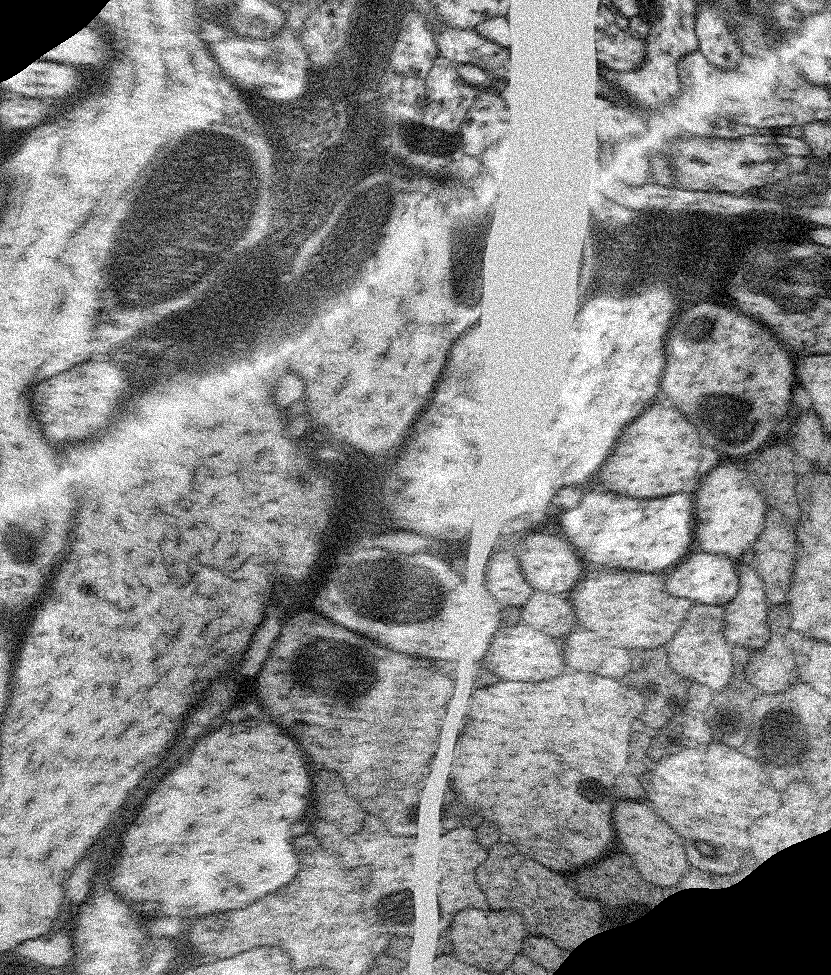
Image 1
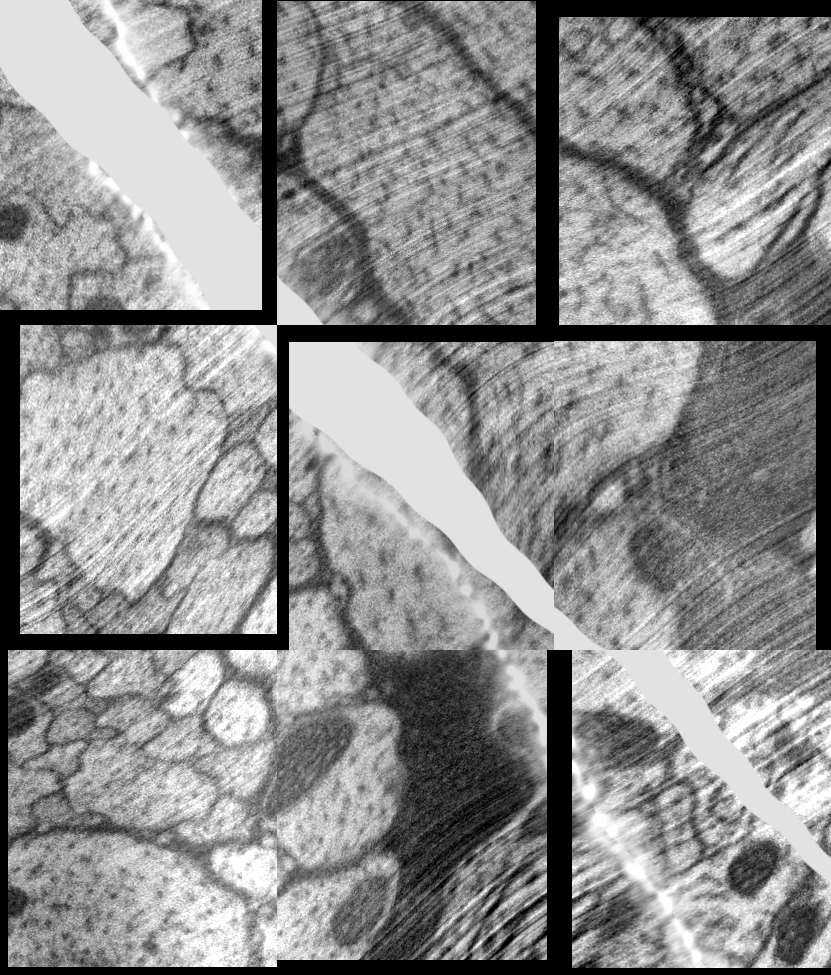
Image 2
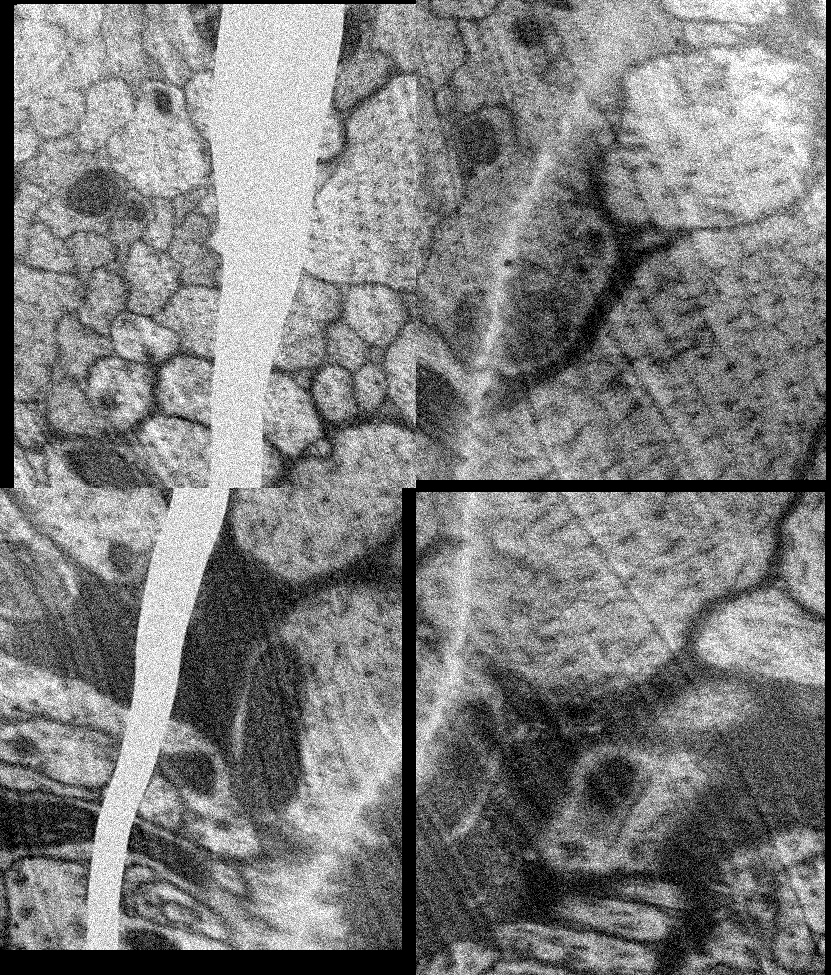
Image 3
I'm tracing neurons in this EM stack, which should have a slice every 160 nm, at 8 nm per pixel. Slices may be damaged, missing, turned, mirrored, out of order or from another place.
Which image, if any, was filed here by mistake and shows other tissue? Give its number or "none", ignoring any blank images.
none

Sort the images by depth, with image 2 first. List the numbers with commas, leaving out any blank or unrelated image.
2, 3, 1

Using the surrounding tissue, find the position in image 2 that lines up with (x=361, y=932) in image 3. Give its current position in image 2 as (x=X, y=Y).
(x=819, y=680)

